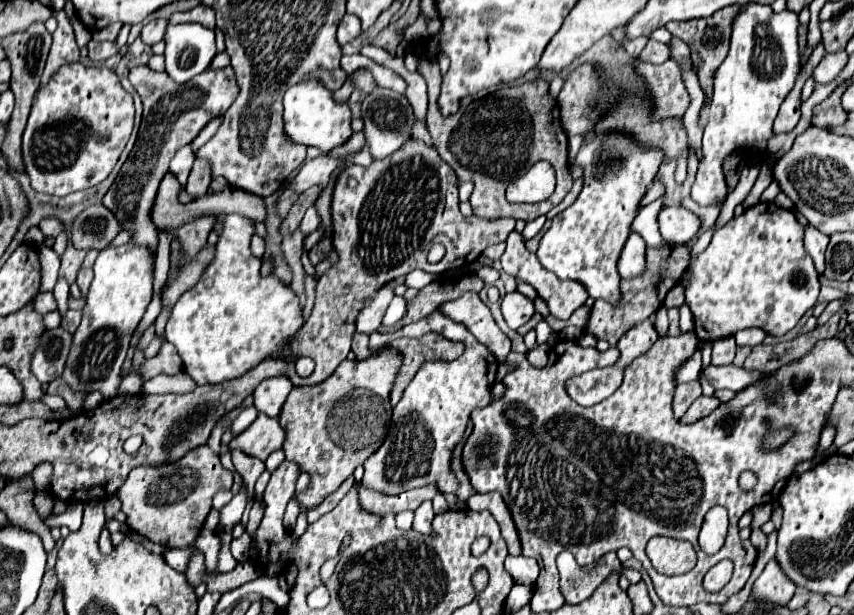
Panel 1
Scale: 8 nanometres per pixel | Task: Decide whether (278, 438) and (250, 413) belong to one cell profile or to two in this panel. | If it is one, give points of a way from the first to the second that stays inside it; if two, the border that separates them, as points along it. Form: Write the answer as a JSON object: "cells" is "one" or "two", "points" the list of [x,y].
{"cells":"two","points":[[234,437],[247,430],[257,419],[258,413]]}

